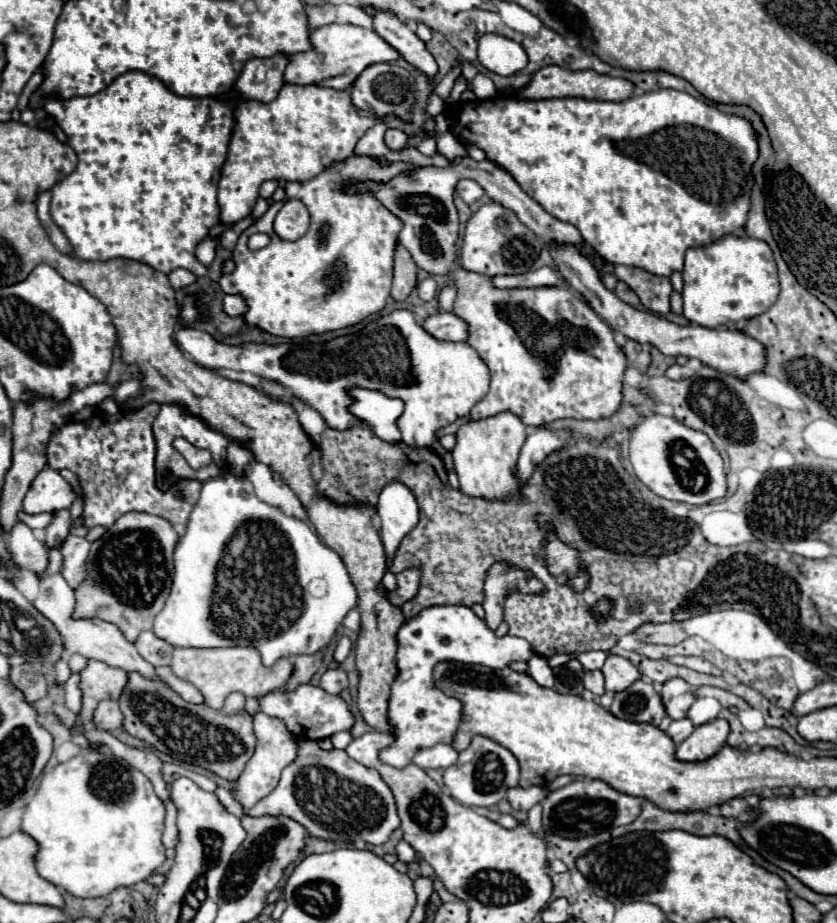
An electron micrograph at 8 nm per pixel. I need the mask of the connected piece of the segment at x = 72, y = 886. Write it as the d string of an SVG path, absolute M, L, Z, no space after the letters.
M80 752L78 756L70 758L68 762L62 762L58 766L54 766L50 772L46 772L42 776L40 788L36 790L34 798L30 800L30 804L24 808L24 816L22 816L22 832L26 832L30 838L34 838L38 842L38 852L36 852L36 868L38 874L42 878L46 878L48 882L56 884L60 890L70 892L78 898L98 898L98 896L106 896L110 892L114 892L120 886L134 886L142 880L146 880L150 874L154 874L164 862L166 862L166 848L162 844L162 834L164 834L164 818L166 818L166 806L164 802L156 796L152 782L136 768L132 768L126 760L116 758L114 754L108 752Z

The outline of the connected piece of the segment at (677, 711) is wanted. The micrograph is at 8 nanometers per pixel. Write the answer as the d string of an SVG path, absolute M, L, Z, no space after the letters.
M670 678L668 682L664 682L660 688L660 696L662 696L662 704L666 708L666 714L672 720L680 720L682 716L686 716L688 708L694 702L694 694L692 694L690 686L678 678Z

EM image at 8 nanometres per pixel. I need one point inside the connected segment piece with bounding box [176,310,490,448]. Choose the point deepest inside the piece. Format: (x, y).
(439, 381)

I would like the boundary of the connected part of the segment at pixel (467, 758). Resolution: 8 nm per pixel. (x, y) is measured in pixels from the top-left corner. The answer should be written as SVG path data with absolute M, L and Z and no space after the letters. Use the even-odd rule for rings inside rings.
M474 736L470 746L458 754L456 764L444 770L444 784L456 802L464 806L490 808L502 802L510 788L518 786L518 776L520 776L518 760L508 748L500 746L490 738ZM506 764L508 764L508 770L506 770Z

